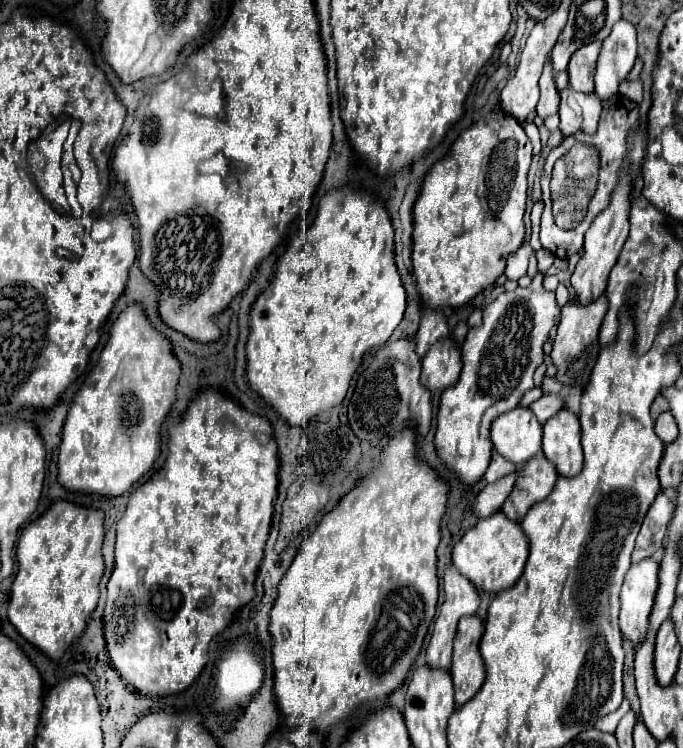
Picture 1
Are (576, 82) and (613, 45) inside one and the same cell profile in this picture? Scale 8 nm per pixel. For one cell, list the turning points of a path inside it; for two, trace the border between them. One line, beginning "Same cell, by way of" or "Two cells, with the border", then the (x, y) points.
Two cells, with the border (594, 92), (594, 76), (596, 73), (597, 59), (601, 52), (601, 43)

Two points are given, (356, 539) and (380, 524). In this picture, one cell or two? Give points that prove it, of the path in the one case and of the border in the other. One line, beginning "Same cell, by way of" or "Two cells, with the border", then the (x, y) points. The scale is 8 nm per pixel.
Same cell, by way of (357, 529)

